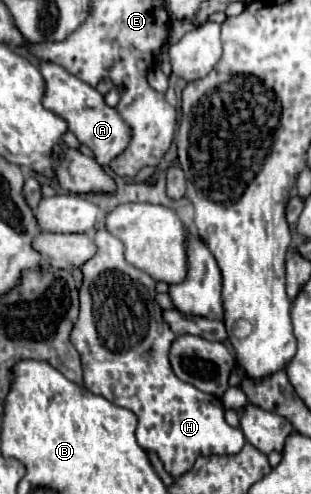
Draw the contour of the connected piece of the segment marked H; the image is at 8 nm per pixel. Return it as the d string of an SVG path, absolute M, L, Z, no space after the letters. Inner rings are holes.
M106 228L96 230L94 242L98 246L98 252L96 258L82 266L84 282L80 288L80 316L70 336L82 358L84 388L98 396L104 396L116 406L132 410L138 416L138 444L148 452L156 452L164 464L164 470L174 478L186 474L194 466L198 456L238 454L246 440L240 428L230 428L226 424L220 398L196 390L188 382L176 378L176 374L172 372L168 354L172 342L176 340L176 334L172 334L170 326L162 318L162 308L156 302L156 282L148 274L126 262L124 242L112 236Z

